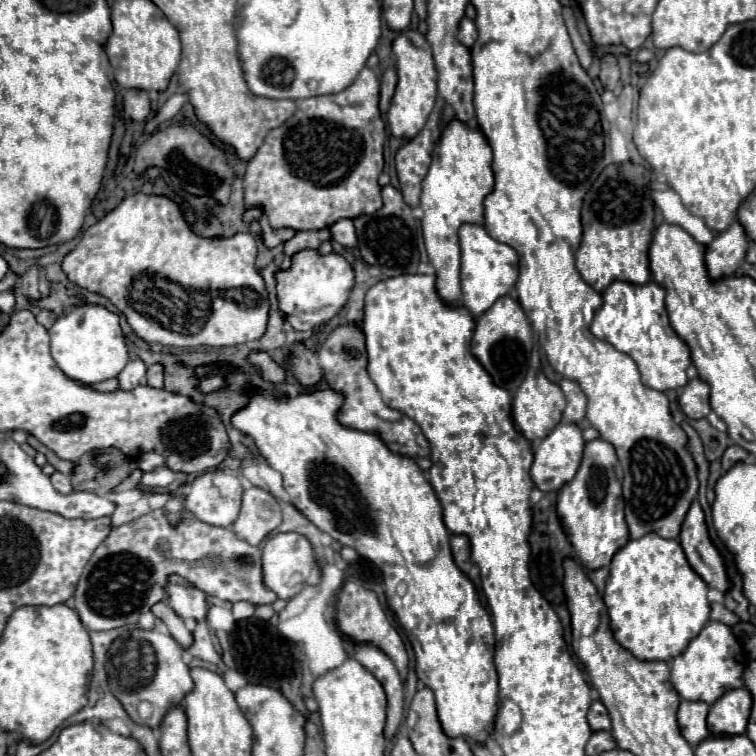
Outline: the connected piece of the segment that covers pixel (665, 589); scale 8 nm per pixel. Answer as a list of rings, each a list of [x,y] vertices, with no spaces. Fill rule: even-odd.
[[[657,533],[631,539],[615,553],[609,568],[603,599],[609,607],[611,631],[637,659],[673,659],[709,621],[707,585],[687,563],[677,539],[663,539]]]

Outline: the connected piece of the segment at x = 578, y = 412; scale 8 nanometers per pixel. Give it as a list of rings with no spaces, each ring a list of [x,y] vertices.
[[[561,381],[561,389],[567,397],[567,407],[563,411],[563,419],[571,421],[571,423],[579,423],[585,417],[585,409],[587,409],[587,397],[585,393],[579,389],[579,385],[575,381]]]

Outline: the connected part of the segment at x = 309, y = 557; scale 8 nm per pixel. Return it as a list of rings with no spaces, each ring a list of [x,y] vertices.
[[[277,533],[263,547],[263,585],[277,595],[277,599],[291,599],[297,595],[315,565],[311,543],[299,533]]]

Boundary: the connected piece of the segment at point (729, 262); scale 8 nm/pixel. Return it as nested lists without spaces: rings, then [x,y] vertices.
[[[733,223],[727,231],[719,233],[711,245],[707,245],[705,263],[711,279],[729,277],[739,269],[739,263],[745,259],[749,239],[741,223]]]

